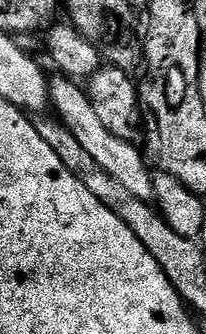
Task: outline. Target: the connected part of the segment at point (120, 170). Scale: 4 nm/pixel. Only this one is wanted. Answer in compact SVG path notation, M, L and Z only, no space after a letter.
M70 78L57 79L50 80L52 106L60 112L58 114L61 116L62 123L70 129L76 142L80 142L80 146L84 146L84 150L88 150L88 154L92 154L92 158L96 158L98 165L112 178L116 178L116 182L120 182L120 186L124 186L130 194L147 202L153 201L155 199L155 173L152 171L143 149L137 143L116 138L116 134L111 134L103 126L96 115L96 110L92 110L92 102L85 87L79 86Z

